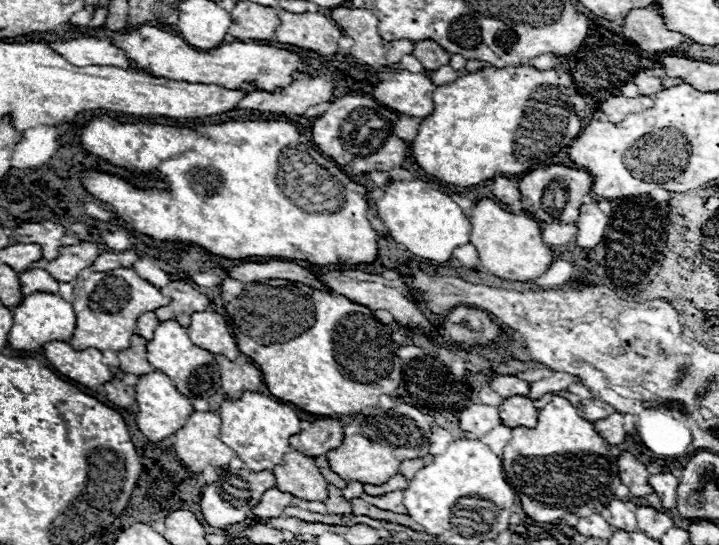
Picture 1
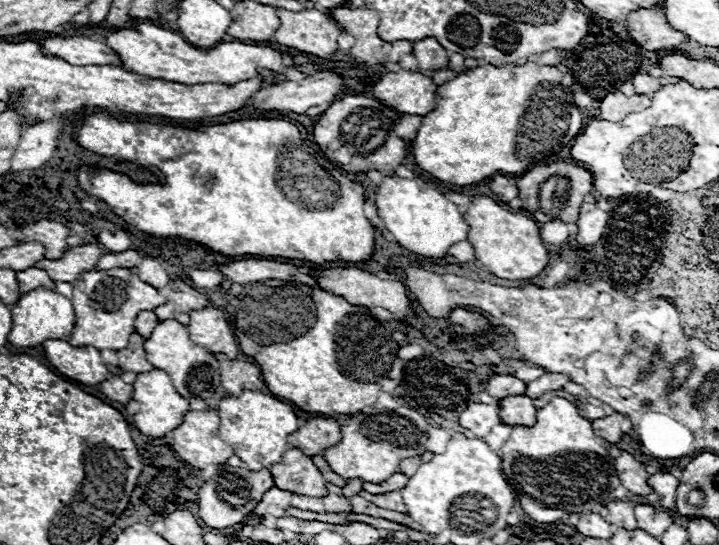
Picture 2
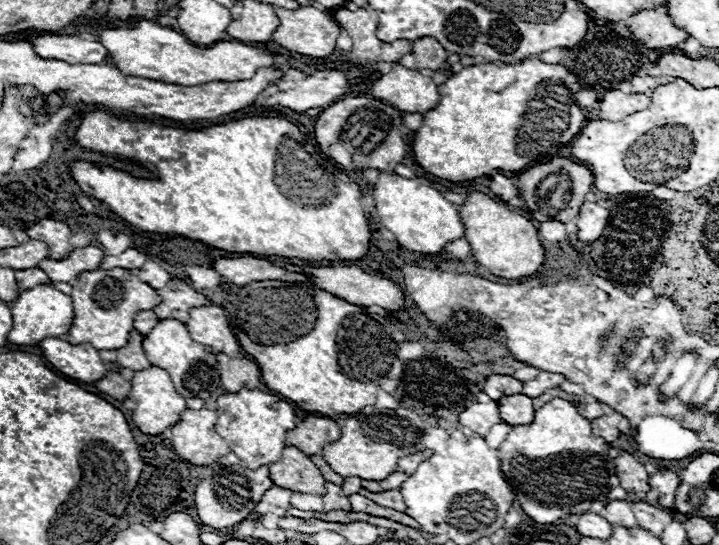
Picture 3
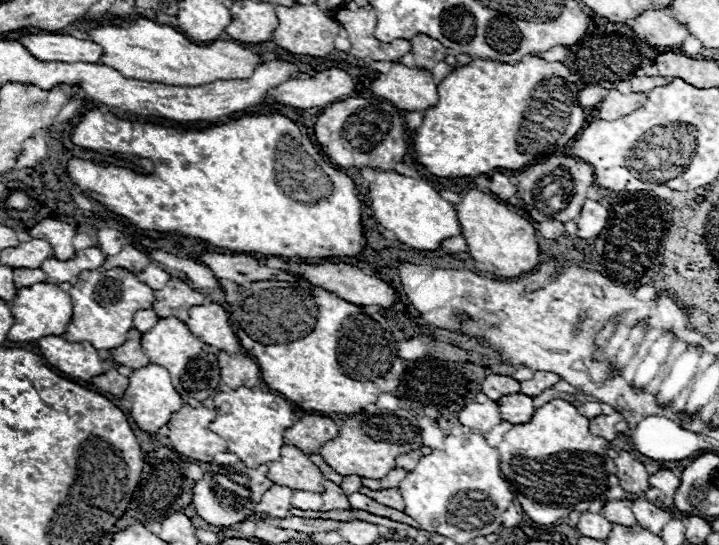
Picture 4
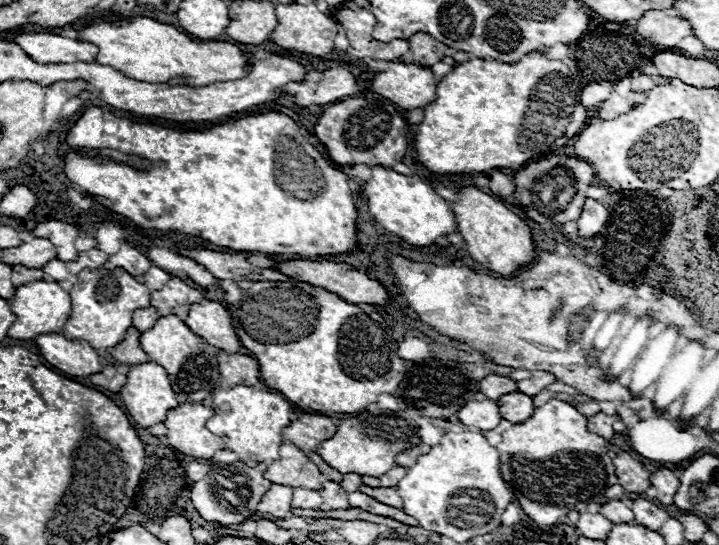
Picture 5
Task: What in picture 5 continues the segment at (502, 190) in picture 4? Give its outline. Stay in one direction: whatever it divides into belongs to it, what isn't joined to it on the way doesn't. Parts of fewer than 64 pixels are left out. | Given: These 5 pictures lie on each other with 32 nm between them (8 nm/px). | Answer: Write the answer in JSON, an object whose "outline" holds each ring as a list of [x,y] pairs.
{"outline":[[[492,170],[492,172],[488,174],[488,178],[490,178],[488,188],[490,188],[496,196],[508,198],[510,194],[514,194],[514,184],[512,184],[512,180],[510,180],[506,174],[502,174],[500,170]]]}

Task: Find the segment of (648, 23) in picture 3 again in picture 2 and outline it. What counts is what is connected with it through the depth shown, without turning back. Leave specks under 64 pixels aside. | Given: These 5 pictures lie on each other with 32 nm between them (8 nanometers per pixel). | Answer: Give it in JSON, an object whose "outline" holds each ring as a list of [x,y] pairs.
{"outline":[[[642,8],[632,12],[626,20],[626,30],[646,50],[672,48],[688,40],[684,32],[670,28],[666,14],[656,8],[654,10]]]}

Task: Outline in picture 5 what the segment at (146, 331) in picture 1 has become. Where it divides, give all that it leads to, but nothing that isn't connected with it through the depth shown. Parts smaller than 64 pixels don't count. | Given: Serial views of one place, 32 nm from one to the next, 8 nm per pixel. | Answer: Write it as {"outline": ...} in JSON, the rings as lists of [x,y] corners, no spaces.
{"outline":[[[148,306],[148,308],[138,308],[138,310],[132,314],[134,326],[136,326],[140,332],[148,330],[148,328],[156,322],[156,318],[158,318],[158,312],[156,312],[156,308],[154,308],[154,306]]]}

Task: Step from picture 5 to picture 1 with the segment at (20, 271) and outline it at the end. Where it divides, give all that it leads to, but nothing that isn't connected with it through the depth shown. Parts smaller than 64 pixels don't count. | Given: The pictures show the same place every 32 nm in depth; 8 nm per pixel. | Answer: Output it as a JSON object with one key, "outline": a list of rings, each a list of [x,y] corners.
{"outline":[[[26,270],[20,272],[20,290],[22,294],[32,294],[36,290],[58,294],[58,282],[44,270]]]}

